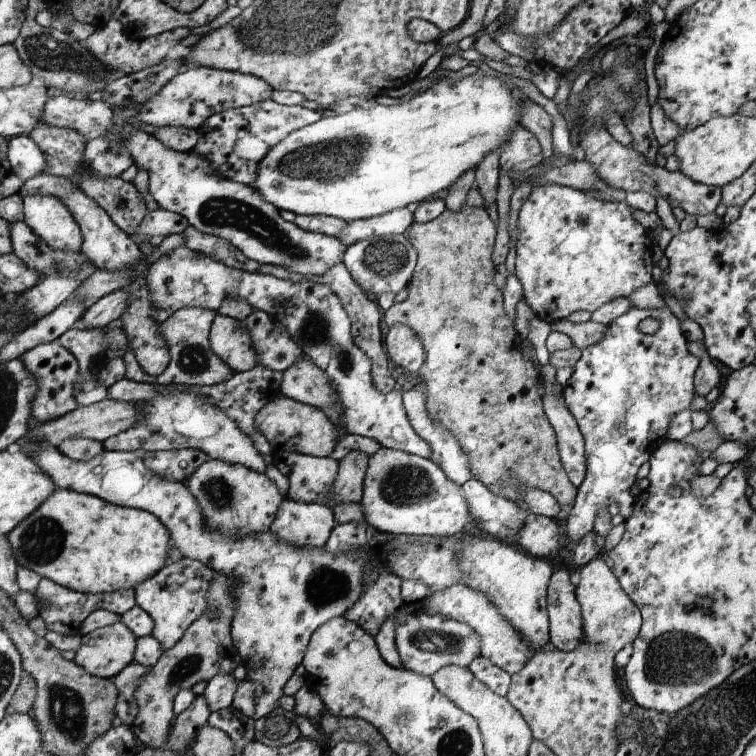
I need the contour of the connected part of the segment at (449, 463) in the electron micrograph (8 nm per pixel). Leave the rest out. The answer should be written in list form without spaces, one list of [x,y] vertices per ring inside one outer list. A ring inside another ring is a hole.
[[[408,390],[404,394],[404,398],[405,412],[408,414],[409,421],[412,422],[417,434],[431,446],[432,455],[429,460],[440,465],[449,480],[460,486],[466,485],[475,478],[472,477],[469,470],[469,459],[459,448],[455,437],[452,437],[449,431],[437,421],[429,418],[425,406],[425,393]]]

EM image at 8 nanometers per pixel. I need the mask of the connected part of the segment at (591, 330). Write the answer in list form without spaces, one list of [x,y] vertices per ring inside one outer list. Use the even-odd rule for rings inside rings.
[[[567,319],[550,323],[552,331],[566,334],[580,351],[588,346],[593,346],[602,340],[608,331],[609,325],[593,322],[570,323]]]

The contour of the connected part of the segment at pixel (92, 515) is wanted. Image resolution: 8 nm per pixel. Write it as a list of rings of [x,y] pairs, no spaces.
[[[60,489],[28,516],[16,529],[6,534],[19,566],[36,572],[75,592],[105,594],[134,589],[157,575],[170,556],[171,537],[166,526],[152,513],[133,507],[120,507],[100,497],[74,490]]]

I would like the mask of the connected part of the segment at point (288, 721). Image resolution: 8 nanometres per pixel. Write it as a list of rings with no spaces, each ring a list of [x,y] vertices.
[[[278,706],[270,715],[255,721],[255,740],[270,747],[282,747],[294,743],[304,735],[297,728],[301,722],[293,711],[283,711]]]

